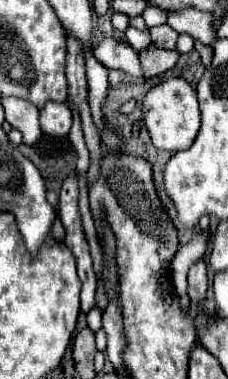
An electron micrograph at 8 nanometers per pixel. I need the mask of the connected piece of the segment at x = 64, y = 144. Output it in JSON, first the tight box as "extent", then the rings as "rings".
{"extent":[19,136,77,194],"rings":[[[43,136],[39,144],[33,146],[21,144],[19,150],[41,170],[47,188],[57,194],[61,190],[63,180],[75,172],[77,150],[73,148],[69,138]]]}

